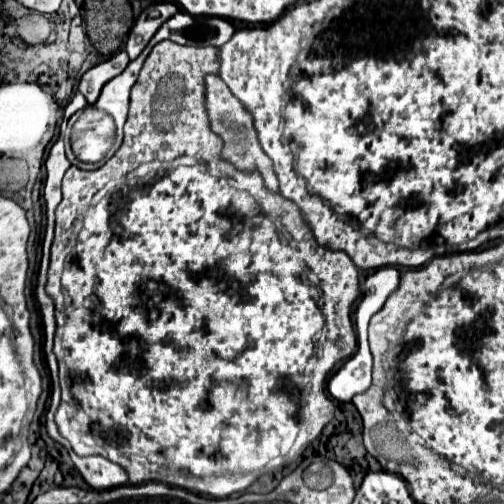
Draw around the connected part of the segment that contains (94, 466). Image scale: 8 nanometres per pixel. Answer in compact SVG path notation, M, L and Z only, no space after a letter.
M70 450L70 456L74 460L74 466L82 474L82 478L94 490L110 490L110 488L124 486L128 482L128 476L126 476L124 468L120 468L118 464L110 462L104 456L86 456L86 458L82 458L82 456L74 454L74 450Z

